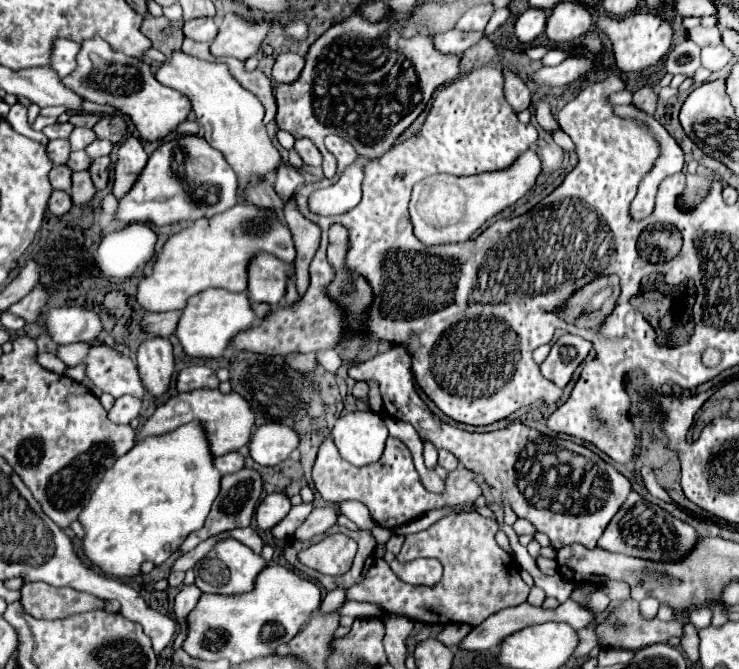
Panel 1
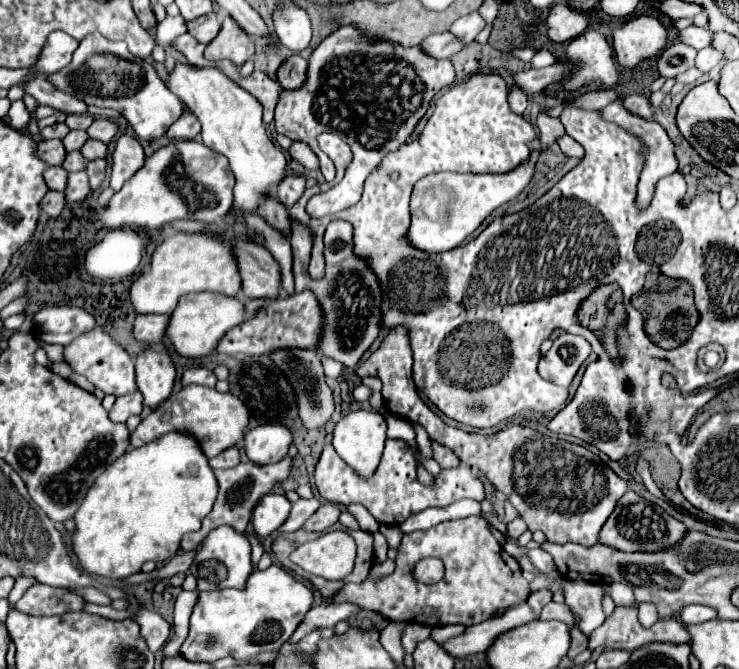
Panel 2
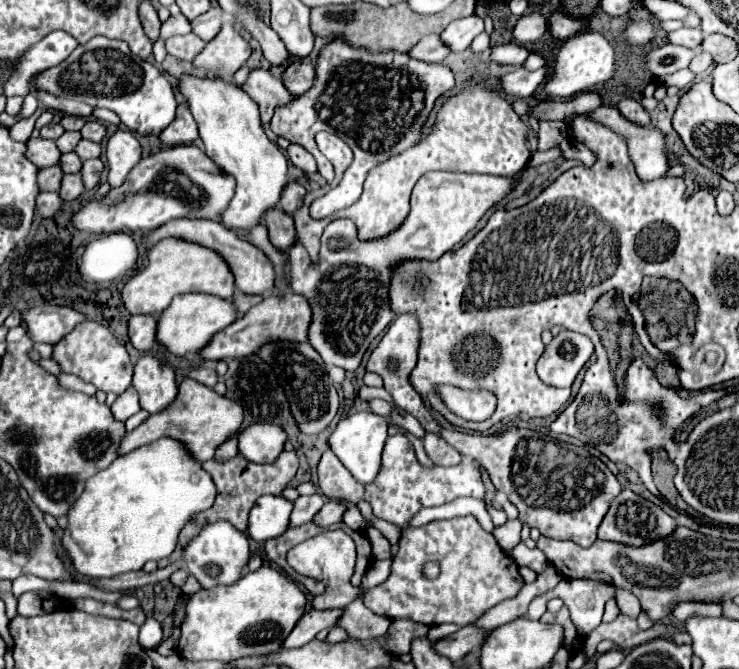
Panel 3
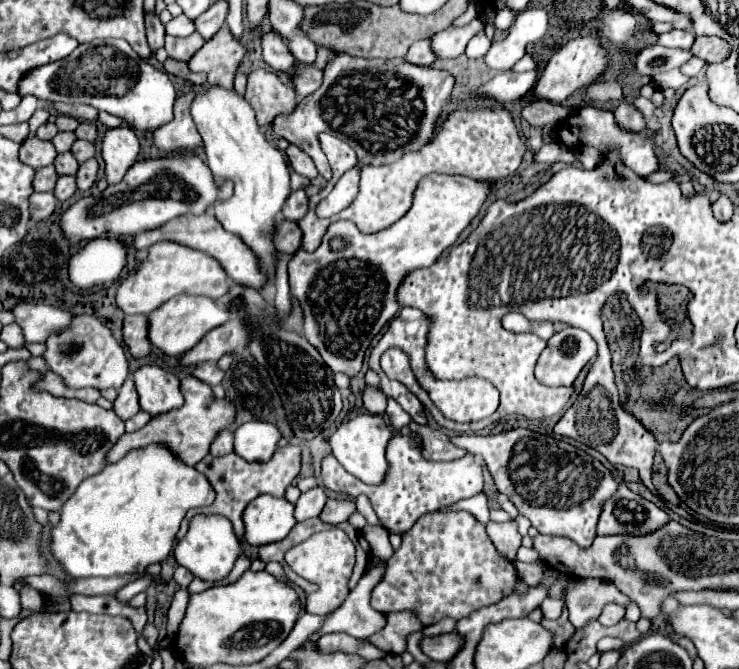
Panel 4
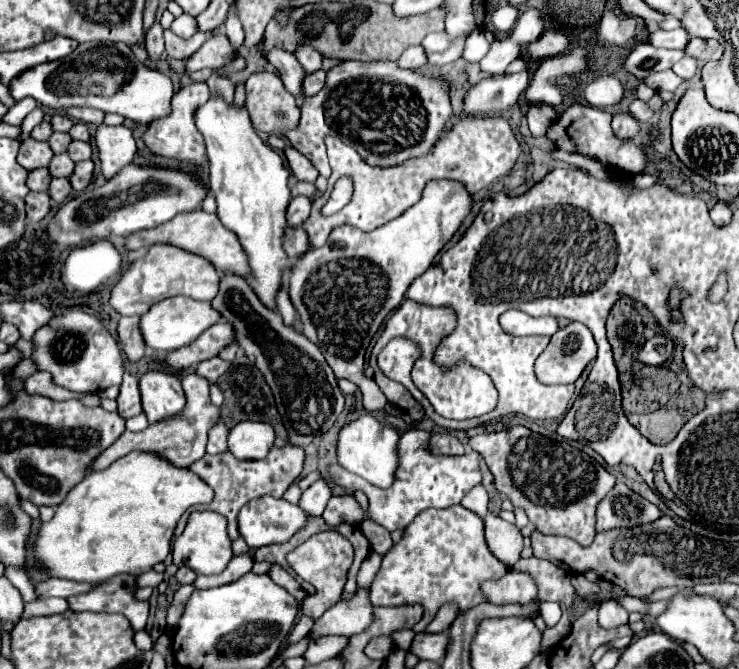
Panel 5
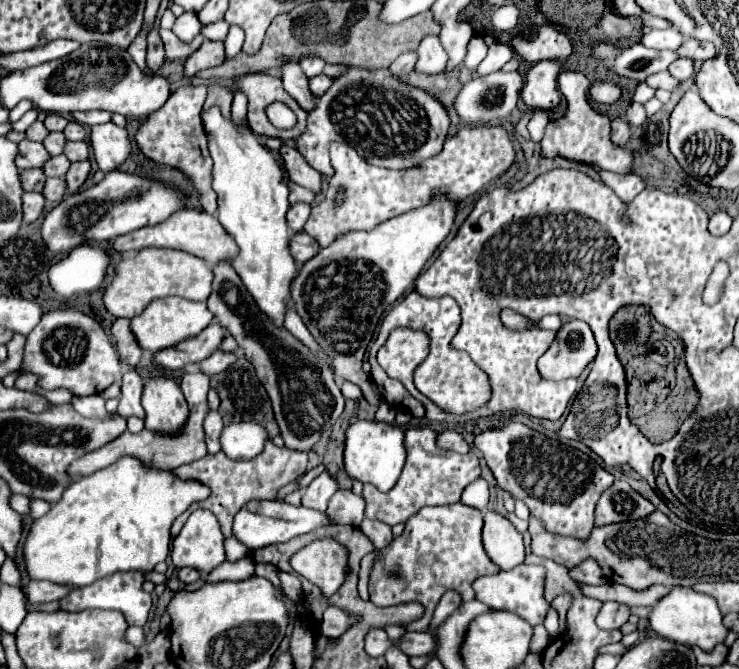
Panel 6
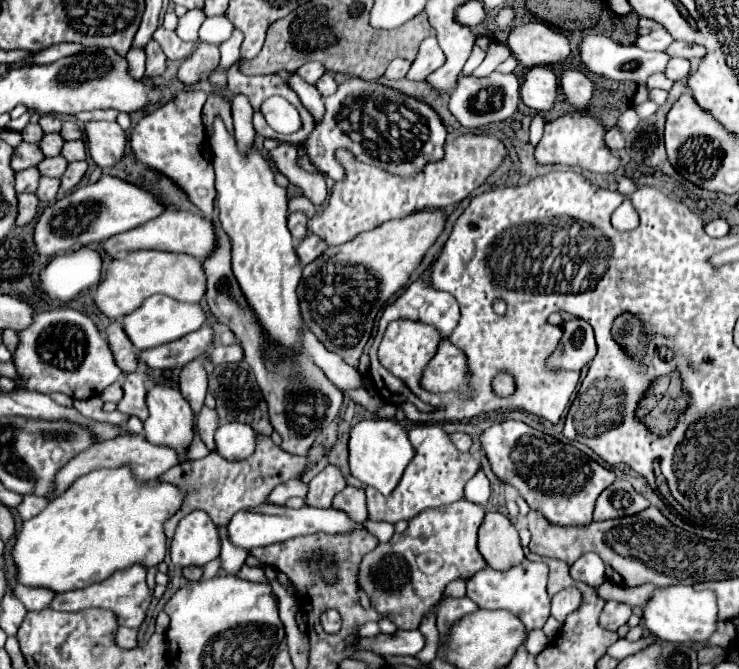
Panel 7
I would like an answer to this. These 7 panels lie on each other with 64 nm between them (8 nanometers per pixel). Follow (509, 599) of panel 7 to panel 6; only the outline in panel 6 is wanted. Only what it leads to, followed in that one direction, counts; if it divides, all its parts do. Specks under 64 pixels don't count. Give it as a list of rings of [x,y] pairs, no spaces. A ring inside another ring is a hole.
[[[520,564],[508,572],[496,572],[488,576],[478,576],[472,584],[476,592],[476,600],[482,604],[496,608],[496,610],[508,610],[524,618],[530,626],[538,626],[544,622],[548,614],[548,602],[544,598],[544,566],[534,566],[534,564]]]

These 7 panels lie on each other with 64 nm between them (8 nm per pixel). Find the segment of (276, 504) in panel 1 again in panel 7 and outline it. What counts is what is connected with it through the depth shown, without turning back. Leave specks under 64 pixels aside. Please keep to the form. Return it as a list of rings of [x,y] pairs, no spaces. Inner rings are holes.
[[[260,504],[254,510],[238,512],[230,524],[228,524],[228,540],[234,546],[240,546],[244,550],[252,550],[258,546],[270,546],[276,542],[290,540],[292,536],[302,534],[314,534],[314,532],[326,532],[326,534],[346,534],[352,530],[362,530],[364,522],[354,522],[346,512],[340,512],[336,508],[312,508],[302,506],[298,510],[286,508],[286,506],[274,506],[274,504]]]

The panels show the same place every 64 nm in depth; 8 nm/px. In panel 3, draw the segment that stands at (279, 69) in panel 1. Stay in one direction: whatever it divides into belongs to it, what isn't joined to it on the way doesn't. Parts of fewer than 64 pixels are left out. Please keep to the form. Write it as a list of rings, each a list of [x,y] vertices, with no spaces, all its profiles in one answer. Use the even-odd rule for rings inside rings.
[[[296,60],[292,62],[286,72],[284,72],[284,86],[294,94],[294,96],[302,96],[306,90],[310,90],[314,86],[316,80],[316,70],[314,64],[308,60]]]

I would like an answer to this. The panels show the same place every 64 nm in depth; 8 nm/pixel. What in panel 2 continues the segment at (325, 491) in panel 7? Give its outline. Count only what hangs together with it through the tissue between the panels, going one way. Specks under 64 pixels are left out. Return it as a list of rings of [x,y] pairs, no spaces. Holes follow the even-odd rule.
[[[300,498],[294,506],[292,506],[292,512],[288,516],[288,520],[282,524],[280,532],[288,534],[288,532],[294,532],[298,528],[302,528],[302,524],[320,508],[320,500],[318,498]]]

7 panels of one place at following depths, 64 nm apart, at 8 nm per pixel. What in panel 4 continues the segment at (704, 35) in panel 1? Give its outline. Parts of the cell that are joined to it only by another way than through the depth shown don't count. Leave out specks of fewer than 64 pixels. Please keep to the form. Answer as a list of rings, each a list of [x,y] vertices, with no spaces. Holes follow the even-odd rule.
[[[670,30],[666,34],[658,34],[658,44],[660,46],[668,46],[668,48],[690,50],[694,38],[696,38],[696,34],[692,34],[692,32],[686,32],[686,30]]]

